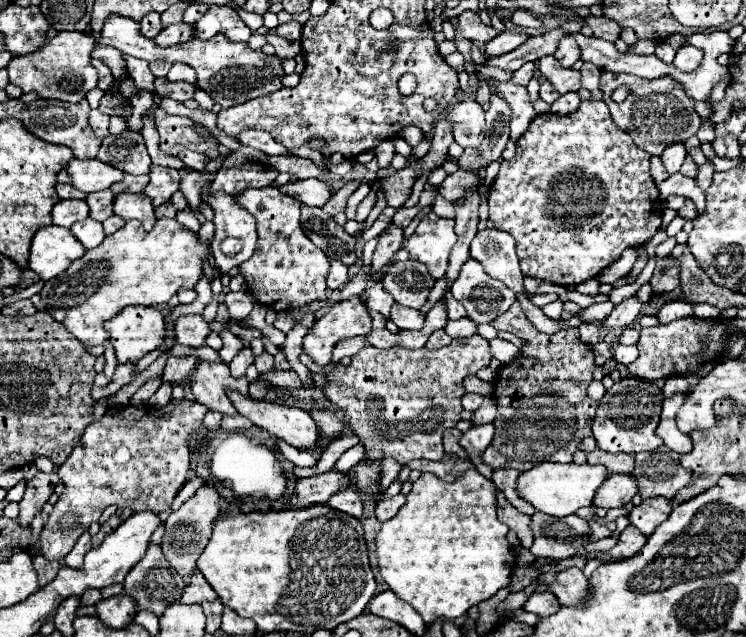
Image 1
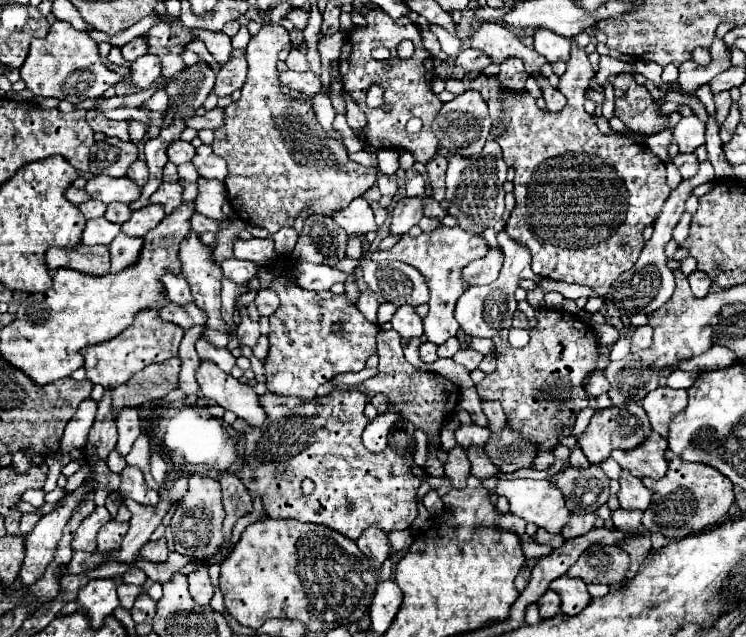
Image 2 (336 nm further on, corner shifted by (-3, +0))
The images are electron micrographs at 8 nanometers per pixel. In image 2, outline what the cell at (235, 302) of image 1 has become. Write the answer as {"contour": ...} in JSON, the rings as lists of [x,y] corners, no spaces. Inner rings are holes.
{"contour":[[[259,290],[255,304],[257,304],[261,316],[271,316],[279,308],[279,296],[273,290]]]}

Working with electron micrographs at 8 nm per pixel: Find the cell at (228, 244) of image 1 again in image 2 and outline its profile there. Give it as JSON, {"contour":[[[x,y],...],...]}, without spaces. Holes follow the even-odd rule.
{"contour":[[[201,144],[201,146],[197,148],[197,154],[195,154],[195,158],[193,158],[193,164],[195,164],[199,176],[203,176],[203,178],[223,182],[225,176],[227,176],[227,164],[225,164],[225,160],[223,160],[221,156],[217,156],[217,154],[211,150],[211,146]]]}

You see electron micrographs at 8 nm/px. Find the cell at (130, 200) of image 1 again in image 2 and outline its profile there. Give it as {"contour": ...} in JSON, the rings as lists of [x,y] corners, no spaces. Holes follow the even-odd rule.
{"contour":[[[149,204],[137,212],[131,214],[131,220],[121,226],[121,232],[127,236],[145,236],[149,230],[153,230],[161,220],[165,218],[165,212],[159,204]]]}

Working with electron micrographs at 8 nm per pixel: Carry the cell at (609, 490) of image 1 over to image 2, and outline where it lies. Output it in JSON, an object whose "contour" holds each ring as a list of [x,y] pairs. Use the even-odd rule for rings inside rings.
{"contour":[[[573,514],[573,516],[567,520],[567,524],[563,526],[561,536],[563,536],[565,540],[575,538],[575,536],[583,536],[583,534],[587,534],[587,532],[595,526],[595,520],[597,520],[597,514],[585,514],[585,516],[575,516],[575,514]]]}

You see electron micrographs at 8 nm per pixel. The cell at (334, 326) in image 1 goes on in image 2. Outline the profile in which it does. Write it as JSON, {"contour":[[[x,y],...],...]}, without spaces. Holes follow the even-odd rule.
{"contour":[[[361,294],[357,306],[359,306],[359,310],[363,312],[363,316],[365,316],[371,324],[377,324],[377,308],[379,308],[379,300],[377,300],[373,294]]]}

